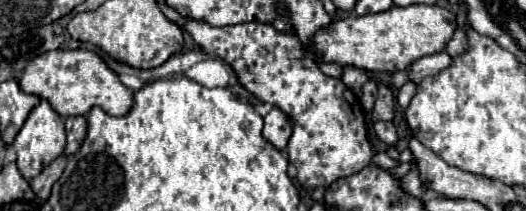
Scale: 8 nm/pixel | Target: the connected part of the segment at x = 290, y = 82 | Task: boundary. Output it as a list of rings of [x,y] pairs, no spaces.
[[[187,19],[183,27],[205,53],[229,63],[237,81],[251,95],[287,113],[293,125],[287,155],[297,167],[297,181],[303,187],[327,189],[333,181],[359,173],[371,163],[375,151],[367,139],[359,99],[341,79],[321,73],[295,33],[281,33],[271,23],[261,21],[211,27],[205,21]]]

